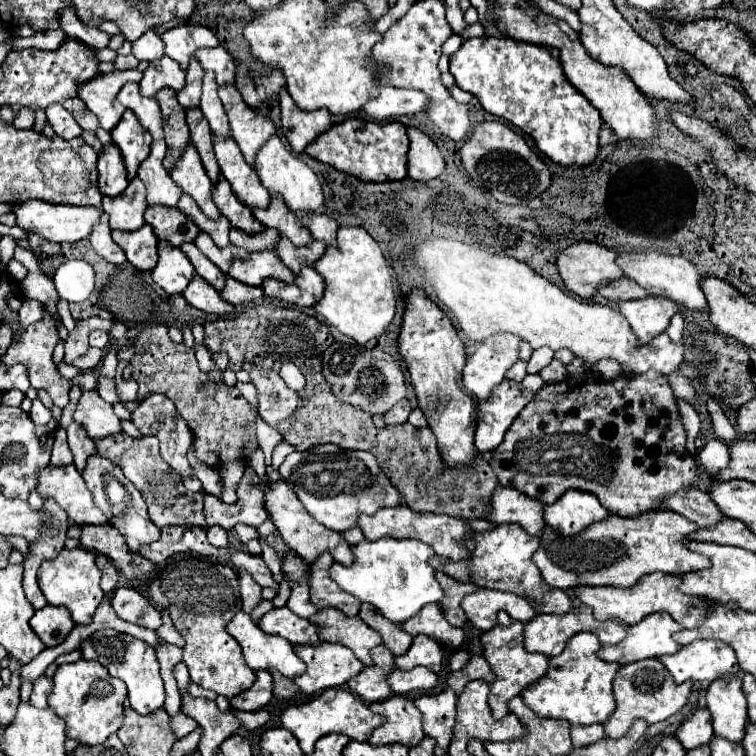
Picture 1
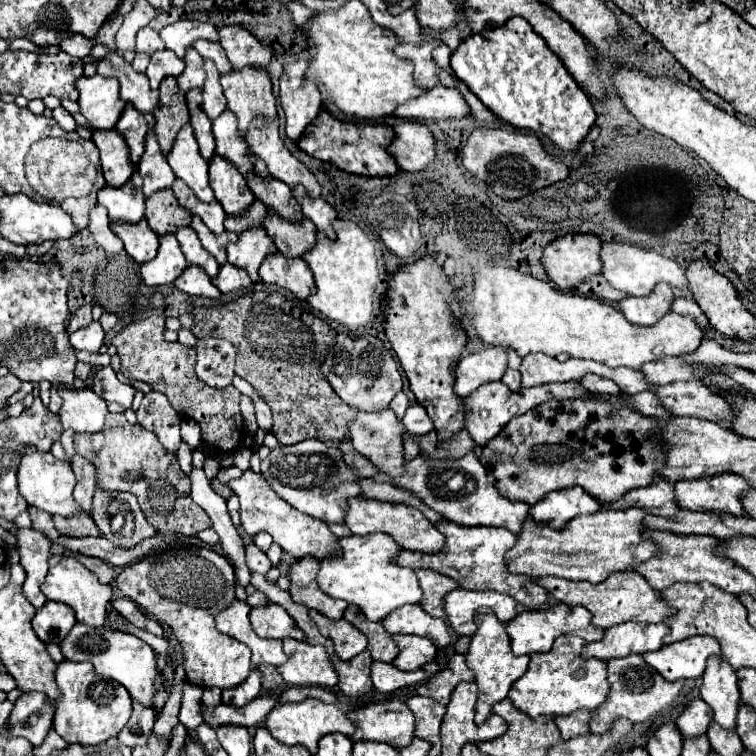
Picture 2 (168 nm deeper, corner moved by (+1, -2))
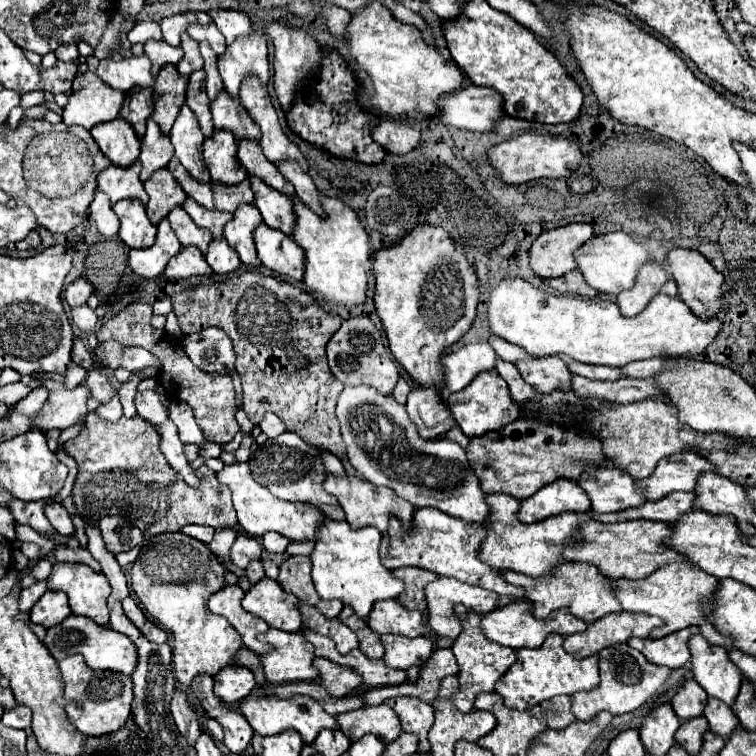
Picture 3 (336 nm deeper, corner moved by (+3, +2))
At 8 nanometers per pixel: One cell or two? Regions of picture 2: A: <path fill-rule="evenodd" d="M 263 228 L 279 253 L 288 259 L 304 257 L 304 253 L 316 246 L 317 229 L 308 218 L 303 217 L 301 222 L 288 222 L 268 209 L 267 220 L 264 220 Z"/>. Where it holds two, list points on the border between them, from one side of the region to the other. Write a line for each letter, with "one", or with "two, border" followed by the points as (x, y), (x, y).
A: one

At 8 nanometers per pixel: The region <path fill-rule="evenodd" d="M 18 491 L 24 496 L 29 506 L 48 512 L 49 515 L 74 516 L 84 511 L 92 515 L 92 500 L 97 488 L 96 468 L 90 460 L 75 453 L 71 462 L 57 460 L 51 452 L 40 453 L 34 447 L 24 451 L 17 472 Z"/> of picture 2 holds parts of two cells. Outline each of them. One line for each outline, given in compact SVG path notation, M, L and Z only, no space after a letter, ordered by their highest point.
M34 447L25 449L18 468L17 480L18 491L29 506L39 508L40 511L48 512L52 516L69 517L83 512L73 497L77 480L72 467L66 461L57 460L51 452L40 453L35 451Z
M75 453L69 463L76 476L77 484L74 487L73 497L85 514L92 515L92 500L97 488L96 468L90 460Z

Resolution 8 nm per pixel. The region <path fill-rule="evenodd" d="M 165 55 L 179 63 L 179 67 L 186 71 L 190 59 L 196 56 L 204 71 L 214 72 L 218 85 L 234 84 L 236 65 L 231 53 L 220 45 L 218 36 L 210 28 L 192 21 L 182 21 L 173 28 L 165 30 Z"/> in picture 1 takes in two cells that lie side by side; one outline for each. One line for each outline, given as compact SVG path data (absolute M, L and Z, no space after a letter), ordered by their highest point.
M182 21L173 28L165 30L165 55L179 63L186 71L190 59L201 48L220 45L218 36L210 28L192 21Z
M223 46L201 48L196 51L194 56L199 59L204 71L214 72L218 85L234 84L237 63Z

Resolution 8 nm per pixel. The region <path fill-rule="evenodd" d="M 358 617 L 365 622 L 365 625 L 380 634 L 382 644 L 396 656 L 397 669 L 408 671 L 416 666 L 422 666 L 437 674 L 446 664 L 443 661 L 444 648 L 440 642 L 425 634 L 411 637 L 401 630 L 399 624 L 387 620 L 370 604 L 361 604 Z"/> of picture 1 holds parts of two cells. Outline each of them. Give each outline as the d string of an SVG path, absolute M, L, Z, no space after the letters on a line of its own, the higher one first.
M366 603L361 604L358 617L365 622L365 625L370 626L370 628L373 628L373 630L380 634L382 644L384 644L386 649L394 654L394 656L402 656L402 654L407 653L413 641L413 637L401 630L399 624L387 620L377 609L374 609L373 606Z
M419 634L413 637L411 646L406 654L395 657L397 669L408 671L416 666L427 667L433 673L441 671L446 664L443 661L444 648L440 642L434 641L433 638Z

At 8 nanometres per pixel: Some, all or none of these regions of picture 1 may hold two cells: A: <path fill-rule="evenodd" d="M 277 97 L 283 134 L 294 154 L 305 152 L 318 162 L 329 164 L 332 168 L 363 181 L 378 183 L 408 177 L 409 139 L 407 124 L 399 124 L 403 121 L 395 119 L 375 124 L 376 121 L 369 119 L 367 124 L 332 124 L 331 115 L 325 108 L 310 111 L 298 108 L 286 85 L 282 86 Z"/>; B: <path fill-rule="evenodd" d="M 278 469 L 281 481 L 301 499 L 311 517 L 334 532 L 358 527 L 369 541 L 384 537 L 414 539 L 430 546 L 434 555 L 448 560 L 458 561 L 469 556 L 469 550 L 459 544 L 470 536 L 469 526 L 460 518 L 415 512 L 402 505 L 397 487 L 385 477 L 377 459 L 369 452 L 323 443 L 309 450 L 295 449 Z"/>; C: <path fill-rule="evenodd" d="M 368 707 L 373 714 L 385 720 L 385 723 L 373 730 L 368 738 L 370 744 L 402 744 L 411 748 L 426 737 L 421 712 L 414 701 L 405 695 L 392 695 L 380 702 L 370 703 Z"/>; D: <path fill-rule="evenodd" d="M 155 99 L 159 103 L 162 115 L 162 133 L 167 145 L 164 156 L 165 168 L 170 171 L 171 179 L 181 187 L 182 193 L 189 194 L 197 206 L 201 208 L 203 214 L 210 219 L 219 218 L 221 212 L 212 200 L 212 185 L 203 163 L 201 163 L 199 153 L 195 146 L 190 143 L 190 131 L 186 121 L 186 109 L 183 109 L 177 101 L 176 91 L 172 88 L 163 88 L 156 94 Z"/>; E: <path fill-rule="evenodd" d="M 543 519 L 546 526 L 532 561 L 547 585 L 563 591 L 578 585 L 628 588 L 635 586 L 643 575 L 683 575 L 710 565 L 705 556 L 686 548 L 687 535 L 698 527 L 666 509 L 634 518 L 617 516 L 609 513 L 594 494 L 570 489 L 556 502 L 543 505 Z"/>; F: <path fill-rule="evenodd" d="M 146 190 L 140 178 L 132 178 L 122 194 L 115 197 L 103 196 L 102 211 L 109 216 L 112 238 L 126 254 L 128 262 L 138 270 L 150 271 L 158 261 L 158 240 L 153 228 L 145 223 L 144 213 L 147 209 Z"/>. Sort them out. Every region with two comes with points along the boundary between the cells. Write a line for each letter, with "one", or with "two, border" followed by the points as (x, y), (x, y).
A: two, border (332, 125), (313, 139), (304, 148), (304, 151)
B: two, border (400, 504), (383, 507), (372, 514), (362, 512), (356, 518), (357, 526)
C: one
D: two, border (189, 142), (179, 157), (170, 171)
E: two, border (610, 513), (573, 535), (559, 533), (546, 525)
F: two, border (145, 223), (131, 231), (125, 229), (114, 229), (112, 231)

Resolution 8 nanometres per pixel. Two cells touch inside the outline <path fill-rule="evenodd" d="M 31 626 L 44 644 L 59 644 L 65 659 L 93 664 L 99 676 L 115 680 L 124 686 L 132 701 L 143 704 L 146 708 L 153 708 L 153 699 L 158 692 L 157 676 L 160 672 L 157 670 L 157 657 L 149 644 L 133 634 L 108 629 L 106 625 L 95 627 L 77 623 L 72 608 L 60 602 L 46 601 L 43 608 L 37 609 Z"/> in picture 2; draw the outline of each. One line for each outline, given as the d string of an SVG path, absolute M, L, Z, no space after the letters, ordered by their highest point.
M46 601L43 608L37 609L31 626L38 639L44 644L59 644L65 640L77 623L72 608L60 602Z
M76 623L59 646L65 659L93 664L99 676L115 680L124 686L132 701L143 704L146 708L153 708L153 699L158 692L157 676L160 672L157 670L157 657L152 647L140 638L117 629L108 629L106 625L95 627Z

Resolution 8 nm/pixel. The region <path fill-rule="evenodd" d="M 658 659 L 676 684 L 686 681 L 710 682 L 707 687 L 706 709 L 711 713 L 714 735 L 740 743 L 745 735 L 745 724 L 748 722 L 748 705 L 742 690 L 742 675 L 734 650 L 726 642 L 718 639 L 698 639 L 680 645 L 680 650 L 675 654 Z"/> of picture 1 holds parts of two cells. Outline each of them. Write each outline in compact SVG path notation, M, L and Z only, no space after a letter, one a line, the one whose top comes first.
M698 639L680 645L675 654L658 657L676 684L686 681L714 682L717 678L741 673L737 656L726 642Z
M742 675L717 678L707 687L706 709L712 717L714 735L740 743L748 722L748 705L742 690Z

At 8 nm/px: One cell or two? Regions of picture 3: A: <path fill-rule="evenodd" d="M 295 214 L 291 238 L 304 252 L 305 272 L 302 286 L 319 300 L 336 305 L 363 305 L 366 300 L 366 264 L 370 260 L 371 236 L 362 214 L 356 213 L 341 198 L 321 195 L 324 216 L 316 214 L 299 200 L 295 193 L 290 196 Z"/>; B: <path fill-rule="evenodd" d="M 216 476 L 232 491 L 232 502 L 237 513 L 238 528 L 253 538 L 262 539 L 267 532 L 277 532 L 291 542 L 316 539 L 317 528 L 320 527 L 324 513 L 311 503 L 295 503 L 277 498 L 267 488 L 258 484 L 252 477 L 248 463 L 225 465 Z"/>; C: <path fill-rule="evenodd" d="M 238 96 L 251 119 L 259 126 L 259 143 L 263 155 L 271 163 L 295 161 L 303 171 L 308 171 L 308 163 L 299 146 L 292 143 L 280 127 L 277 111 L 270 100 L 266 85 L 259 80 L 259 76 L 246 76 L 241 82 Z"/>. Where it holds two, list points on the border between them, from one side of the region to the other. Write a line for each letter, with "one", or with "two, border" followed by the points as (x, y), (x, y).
A: one
B: one
C: one

